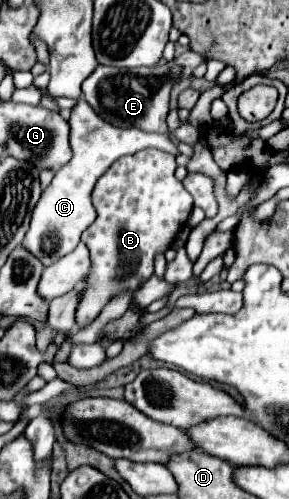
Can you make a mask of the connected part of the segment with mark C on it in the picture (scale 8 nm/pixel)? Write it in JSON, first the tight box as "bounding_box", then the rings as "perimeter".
{"bounding_box":[23,99,177,267],"perimeter":[[[79,99],[75,109],[71,111],[71,149],[73,149],[73,157],[67,165],[63,165],[53,181],[49,183],[49,187],[43,191],[33,217],[31,217],[31,227],[23,239],[23,245],[35,253],[35,257],[47,267],[51,263],[55,263],[57,259],[61,259],[63,255],[67,255],[69,251],[75,249],[75,245],[81,239],[81,233],[95,221],[95,207],[91,203],[91,191],[95,187],[95,181],[123,155],[133,155],[141,149],[147,147],[155,147],[167,151],[167,153],[177,153],[175,149],[175,141],[171,139],[171,135],[163,135],[163,133],[147,133],[141,131],[137,127],[115,127],[103,119],[99,119],[99,115],[95,115],[95,111],[91,111],[89,103],[85,99]]]}

